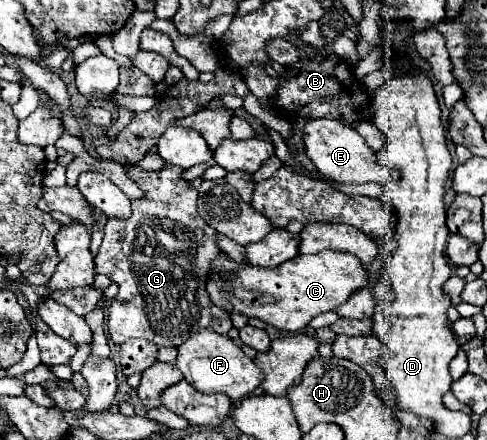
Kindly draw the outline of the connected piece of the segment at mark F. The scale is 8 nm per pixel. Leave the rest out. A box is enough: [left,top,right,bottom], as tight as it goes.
[175,328,263,400]

